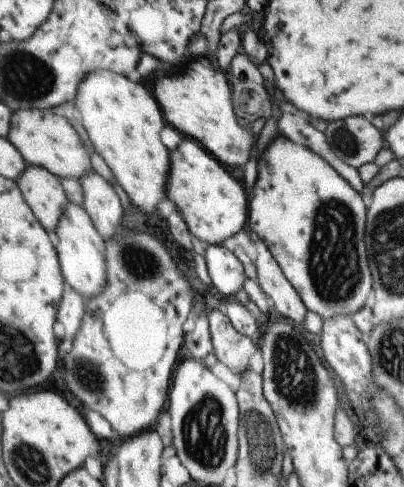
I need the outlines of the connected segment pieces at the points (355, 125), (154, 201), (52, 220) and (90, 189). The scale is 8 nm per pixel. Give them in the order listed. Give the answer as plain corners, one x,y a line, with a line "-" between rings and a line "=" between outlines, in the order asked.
366,117
333,120
327,123
324,135
335,157
354,169
373,162
378,151
385,148
383,133
=
97,70
86,76
79,86
77,100
74,102
76,114
81,120
87,135
95,148
114,174
118,184
126,194
147,214
157,210
157,204
167,199
167,184
171,180
171,156
167,146
161,142
161,130
165,126
165,116
155,100
155,96
139,82
133,82
133,76
117,74
111,70
=
27,165
18,184
38,220
55,236
57,226
63,220
63,212
69,208
67,204
70,203
60,178
43,166
=
95,170
87,172
79,181
85,192
85,209
94,220
95,228
105,240
117,234
123,218
123,206
115,188

